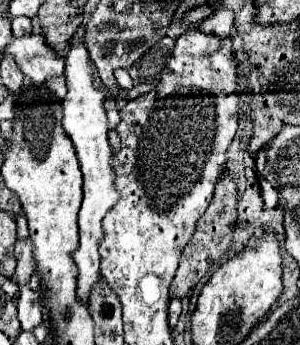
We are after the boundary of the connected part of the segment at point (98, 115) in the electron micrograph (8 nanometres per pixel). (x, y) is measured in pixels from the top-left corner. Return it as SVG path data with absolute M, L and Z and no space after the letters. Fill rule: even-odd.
M71 47L65 61L65 77L67 77L67 97L63 99L63 129L71 137L81 171L83 171L83 205L79 211L79 249L73 253L73 259L79 267L79 281L77 281L77 297L87 303L93 285L101 279L101 257L99 257L99 243L103 237L103 217L105 213L117 203L117 189L115 189L115 173L111 167L111 145L107 139L107 115L103 109L105 91L95 89L93 85L93 65L89 59L89 51L85 47Z

